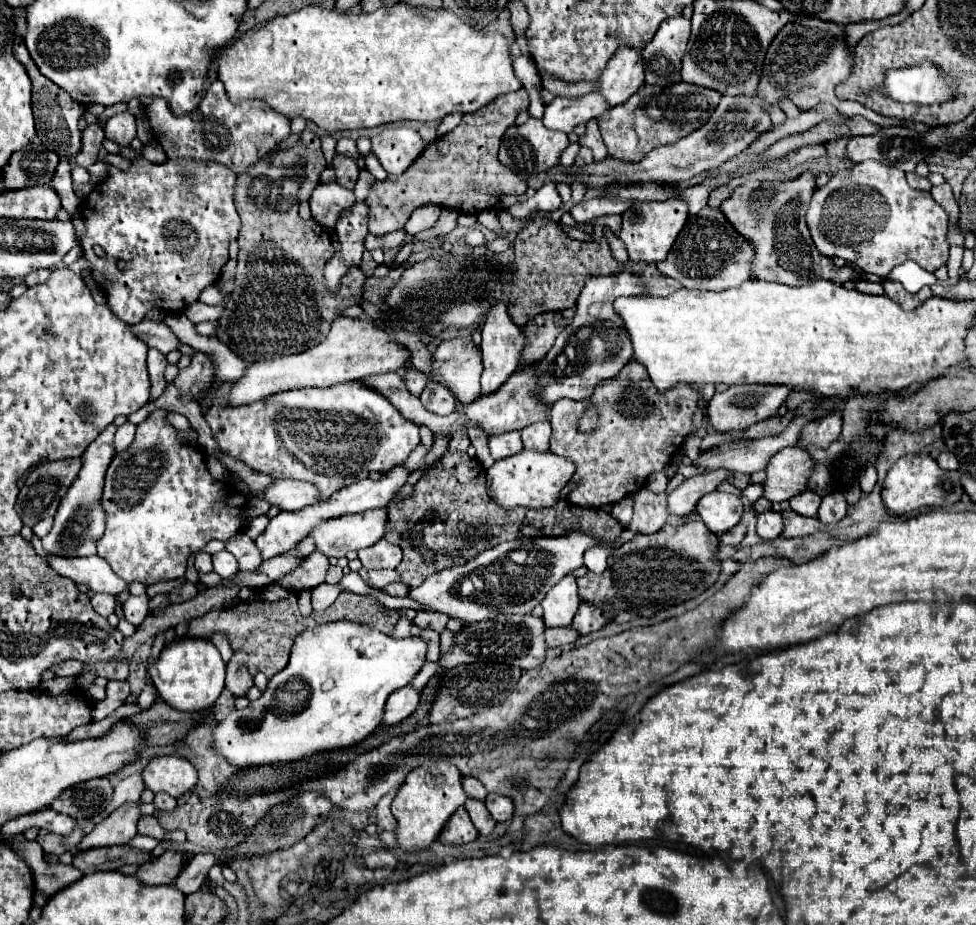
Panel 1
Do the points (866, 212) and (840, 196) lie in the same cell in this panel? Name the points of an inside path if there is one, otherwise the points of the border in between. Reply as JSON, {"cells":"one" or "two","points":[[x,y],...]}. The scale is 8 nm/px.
{"cells":"one","points":[[843,207]]}

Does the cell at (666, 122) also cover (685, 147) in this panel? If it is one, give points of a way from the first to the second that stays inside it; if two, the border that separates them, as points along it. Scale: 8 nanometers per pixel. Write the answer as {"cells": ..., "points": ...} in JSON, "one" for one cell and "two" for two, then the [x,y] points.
{"cells":"two","points":[[644,158],[654,148],[677,142],[680,138],[691,134],[700,126],[703,126],[703,123],[706,123],[711,115]]}

